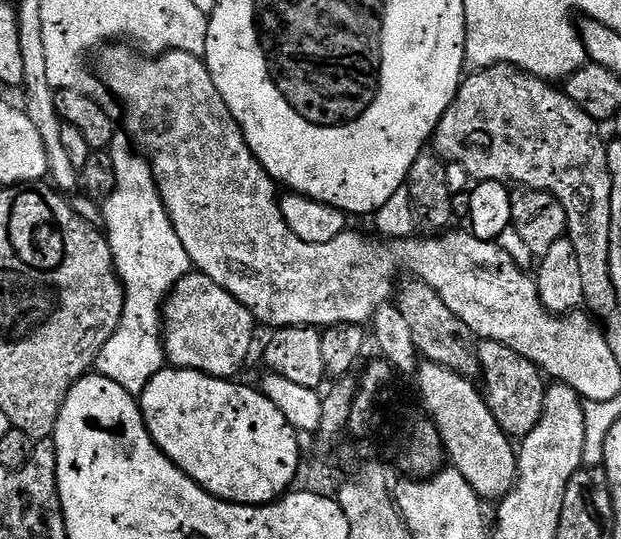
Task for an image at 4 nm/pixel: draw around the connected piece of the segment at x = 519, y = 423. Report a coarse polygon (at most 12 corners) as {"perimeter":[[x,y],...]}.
{"perimeter":[[479,340],[480,388],[511,439],[544,411],[547,378],[504,343]]}

